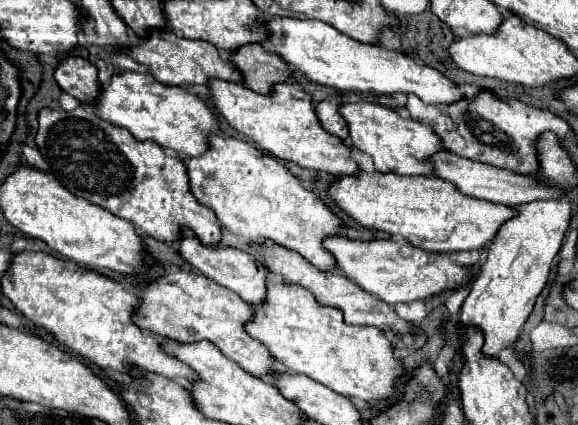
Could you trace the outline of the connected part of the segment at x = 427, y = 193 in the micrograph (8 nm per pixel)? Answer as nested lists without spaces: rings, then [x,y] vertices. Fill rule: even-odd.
[[[357,172],[353,176],[335,178],[327,196],[357,224],[369,230],[381,230],[387,234],[399,234],[413,246],[419,246],[427,252],[459,252],[459,250],[479,250],[487,246],[497,234],[499,226],[515,216],[515,208],[493,204],[487,200],[477,200],[471,196],[463,196],[451,182],[435,178],[435,176],[399,176],[399,174],[381,174],[381,172]]]

